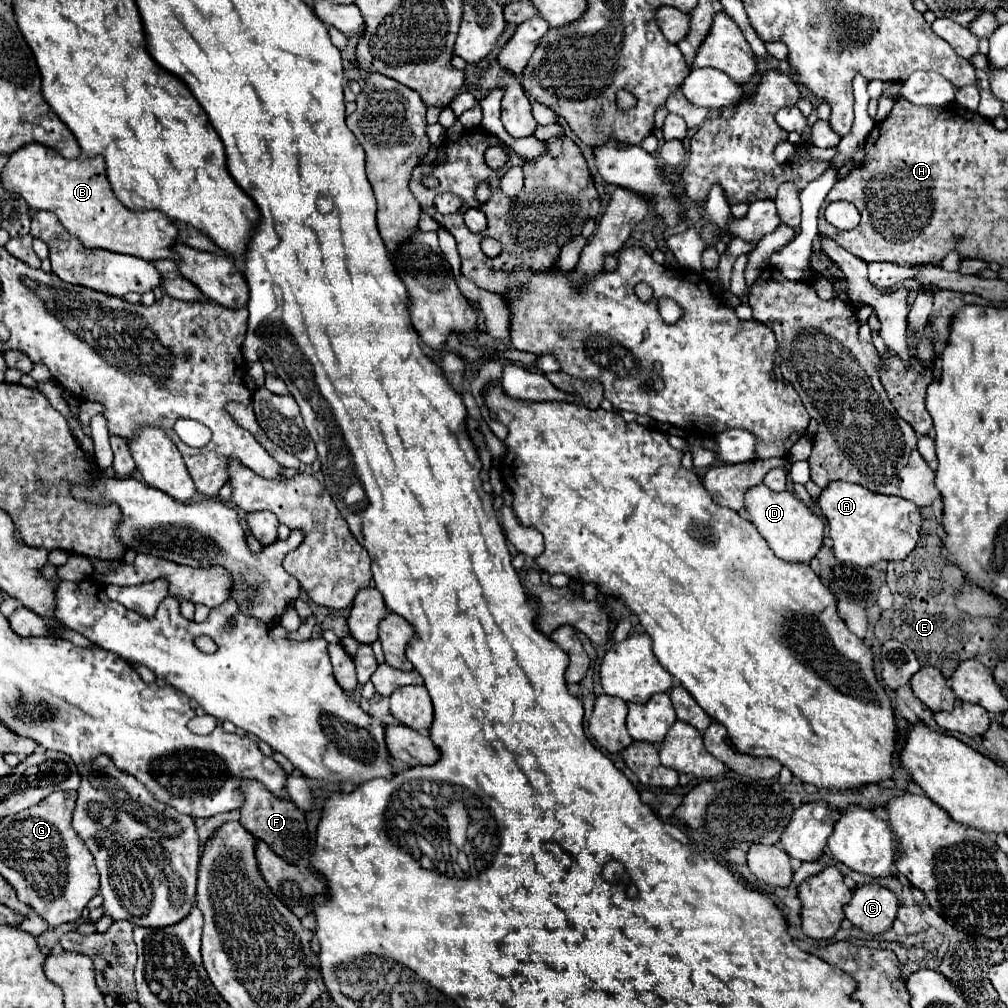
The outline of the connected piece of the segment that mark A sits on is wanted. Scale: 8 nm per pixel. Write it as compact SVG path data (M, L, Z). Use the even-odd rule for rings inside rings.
M831 481L823 489L817 503L829 525L833 553L841 563L869 567L881 559L901 561L913 551L919 541L923 517L919 513L919 507L907 499L873 493L857 483Z

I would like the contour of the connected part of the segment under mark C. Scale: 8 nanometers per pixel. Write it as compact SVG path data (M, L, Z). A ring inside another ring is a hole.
M879 883L855 887L851 901L843 907L845 917L865 933L885 933L897 915L897 897Z

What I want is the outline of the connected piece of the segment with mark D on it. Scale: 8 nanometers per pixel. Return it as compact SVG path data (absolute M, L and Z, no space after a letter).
M755 485L747 489L745 509L749 521L769 543L771 551L785 561L811 561L823 545L823 519L817 513L811 513L811 509L789 491L775 493L765 485Z

